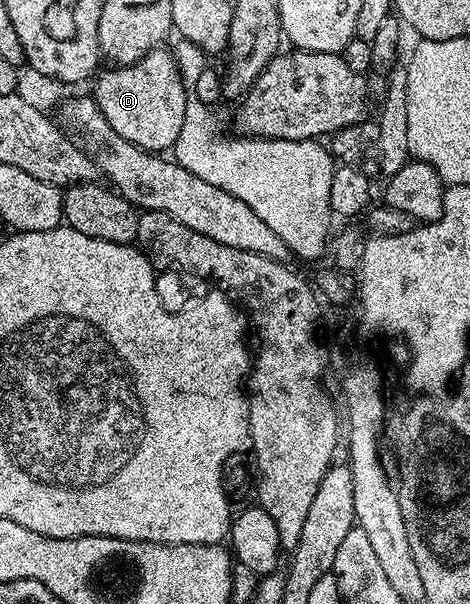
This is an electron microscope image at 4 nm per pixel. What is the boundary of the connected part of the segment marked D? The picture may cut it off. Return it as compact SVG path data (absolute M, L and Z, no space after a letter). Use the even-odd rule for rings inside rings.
M156 48L150 50L140 62L111 69L115 70L104 69L94 79L93 97L105 120L109 120L113 132L143 150L170 151L179 141L181 128L189 121L189 90L183 87L183 78L179 75L174 56L167 48Z

